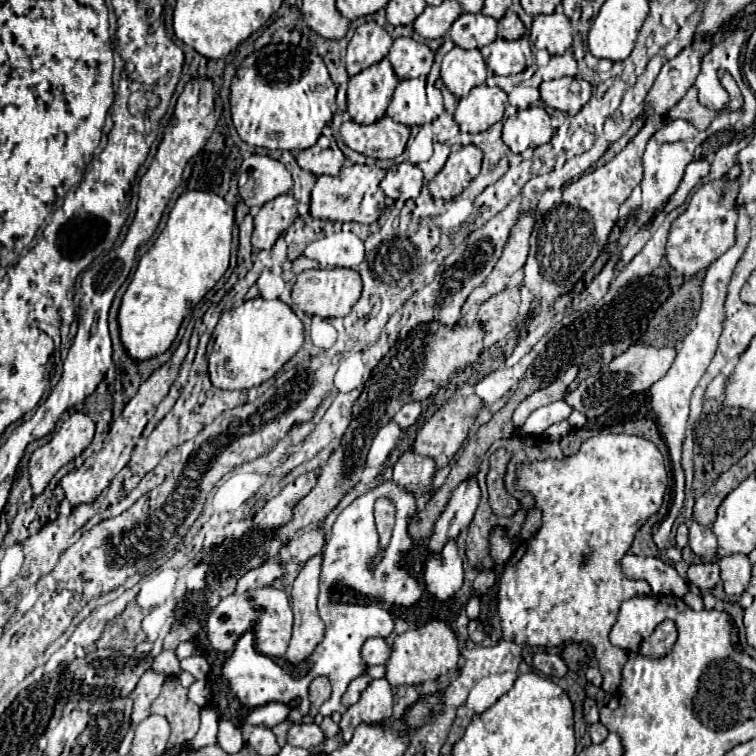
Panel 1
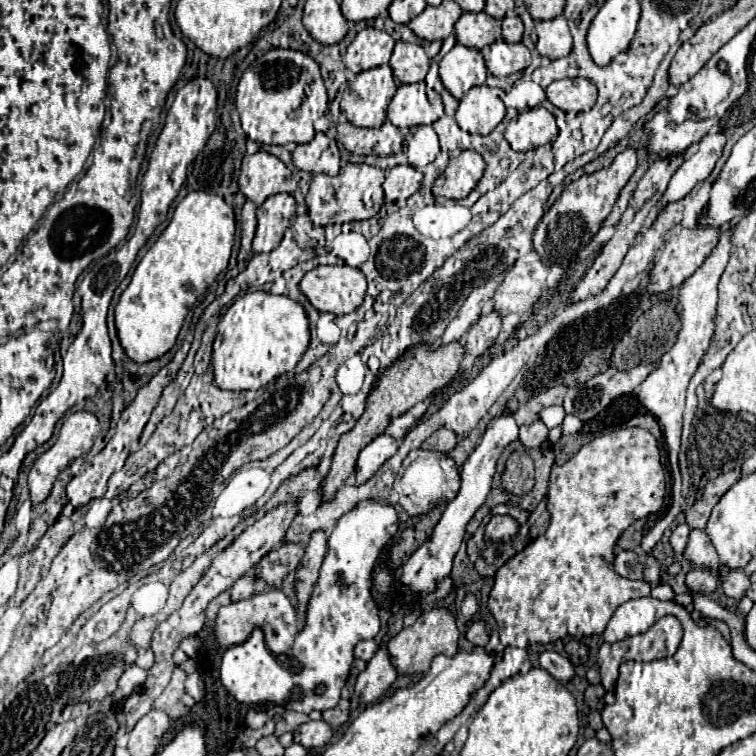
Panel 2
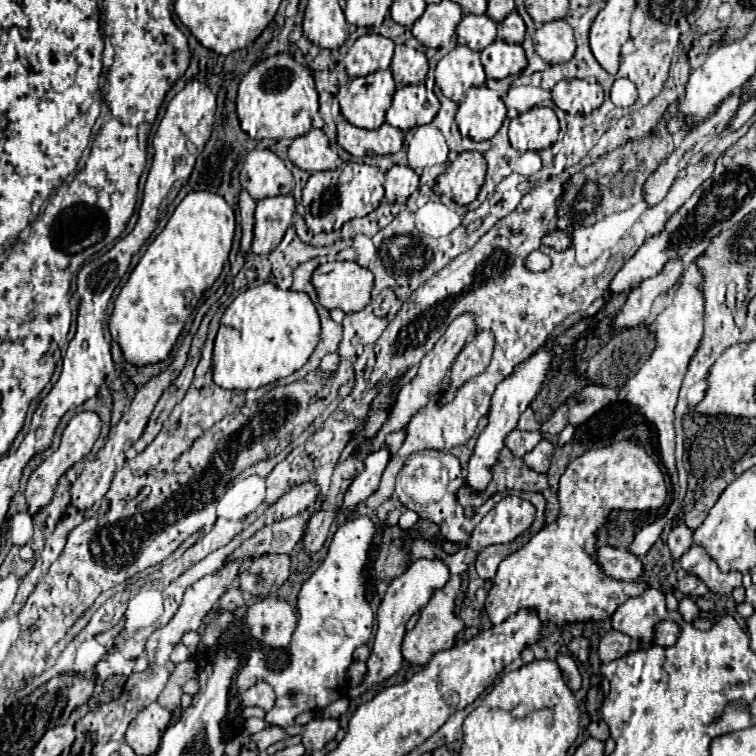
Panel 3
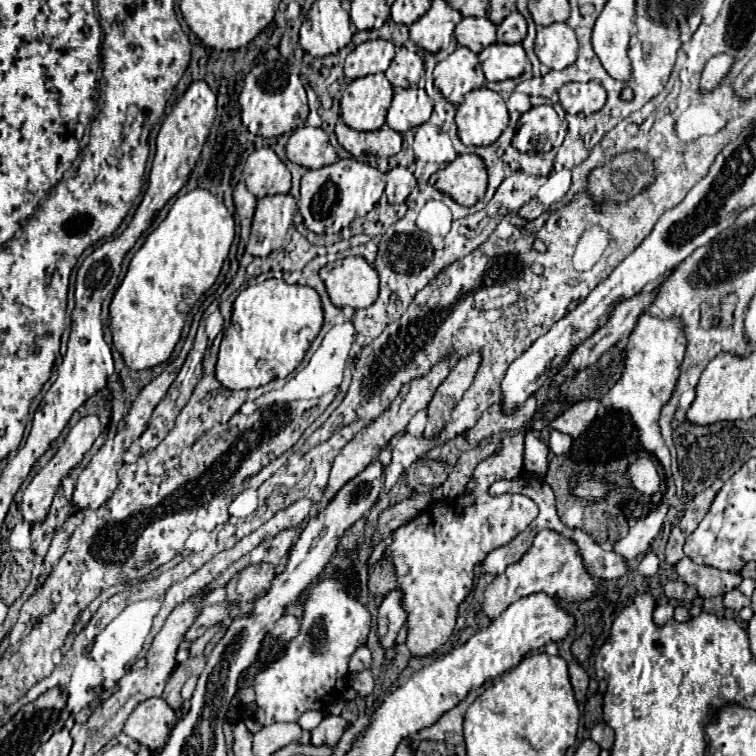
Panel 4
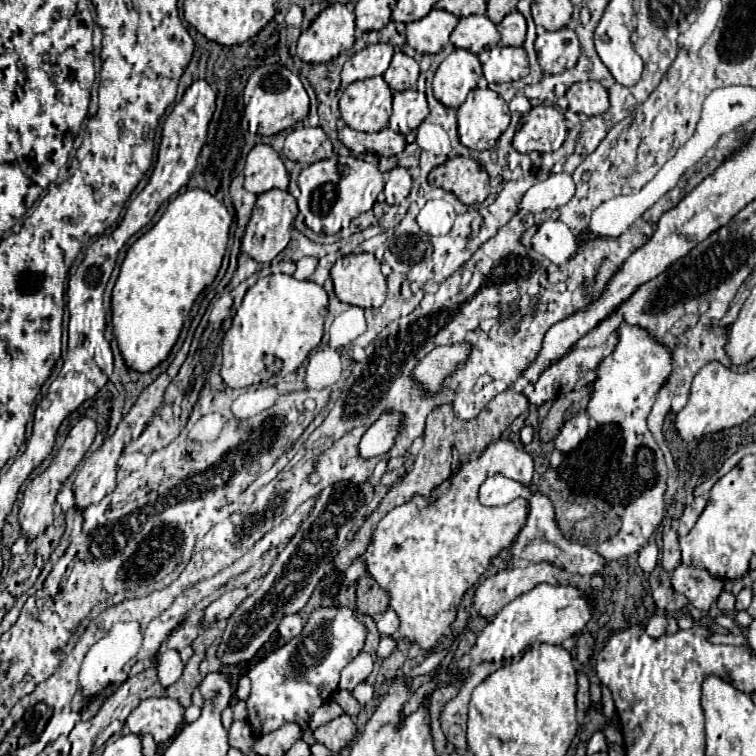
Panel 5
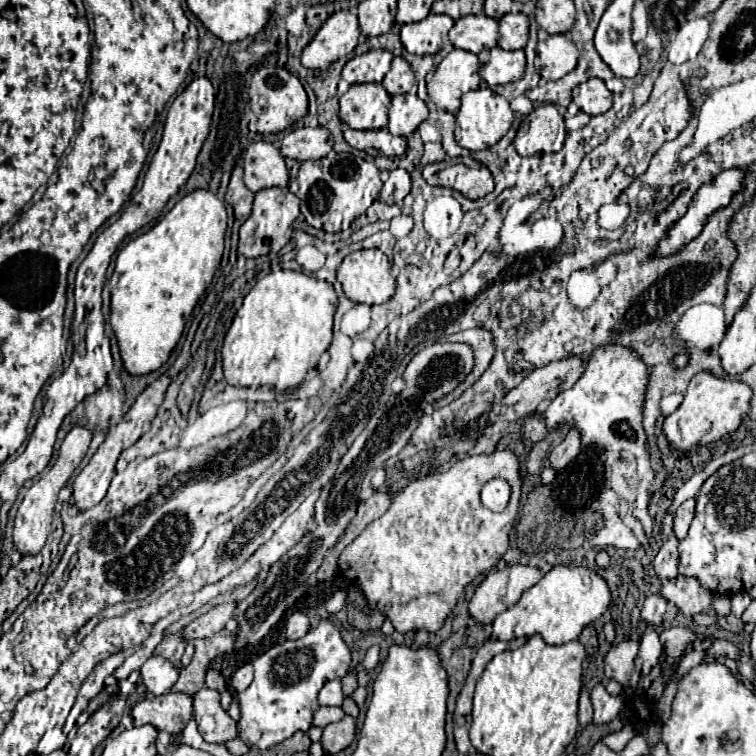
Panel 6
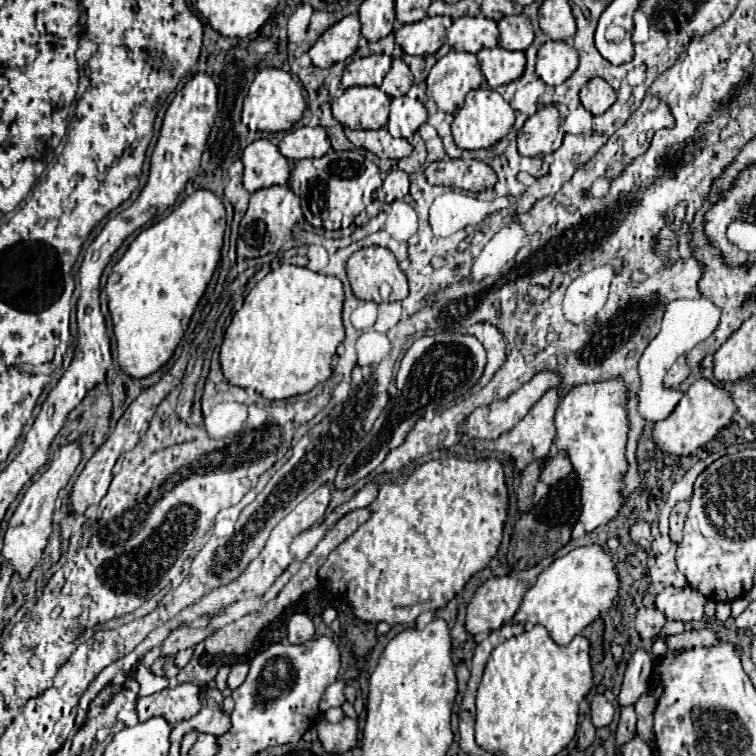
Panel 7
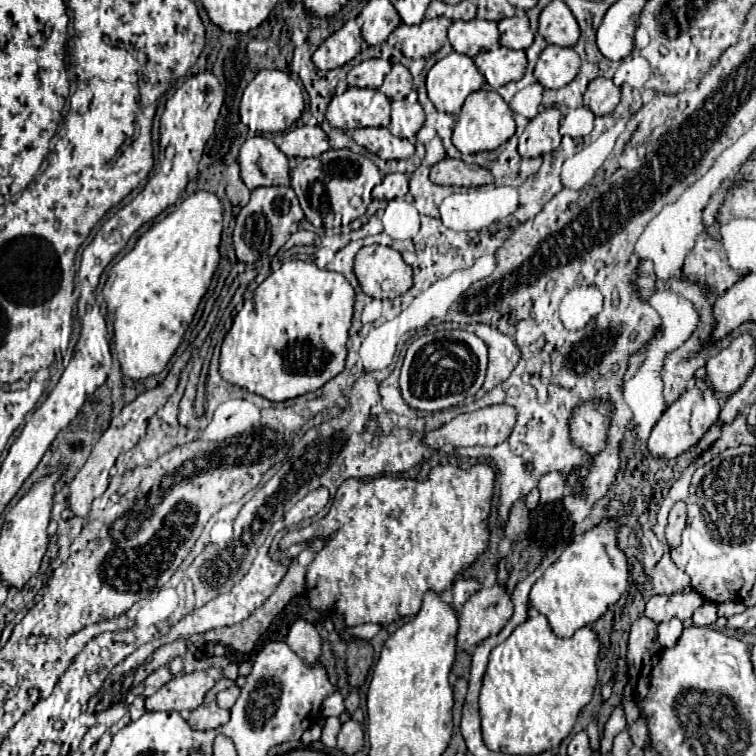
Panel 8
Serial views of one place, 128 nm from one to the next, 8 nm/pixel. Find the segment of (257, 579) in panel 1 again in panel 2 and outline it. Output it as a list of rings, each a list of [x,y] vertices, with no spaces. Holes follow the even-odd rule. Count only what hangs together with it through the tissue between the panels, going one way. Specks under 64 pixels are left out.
[[[244,574],[244,578],[234,582],[234,586],[230,588],[230,598],[232,598],[232,602],[238,602],[244,598],[250,598],[252,592],[254,592],[254,578]]]

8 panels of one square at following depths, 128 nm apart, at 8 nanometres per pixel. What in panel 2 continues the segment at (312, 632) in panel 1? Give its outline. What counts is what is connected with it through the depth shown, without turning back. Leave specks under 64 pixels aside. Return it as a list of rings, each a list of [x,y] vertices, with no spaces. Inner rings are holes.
[[[316,530],[316,532],[312,532],[312,536],[306,544],[300,570],[296,572],[296,578],[298,578],[296,594],[298,594],[298,604],[300,604],[298,610],[300,610],[302,618],[304,618],[304,610],[308,606],[308,598],[312,594],[312,586],[318,578],[324,554],[326,554],[326,534],[324,534],[324,530]]]

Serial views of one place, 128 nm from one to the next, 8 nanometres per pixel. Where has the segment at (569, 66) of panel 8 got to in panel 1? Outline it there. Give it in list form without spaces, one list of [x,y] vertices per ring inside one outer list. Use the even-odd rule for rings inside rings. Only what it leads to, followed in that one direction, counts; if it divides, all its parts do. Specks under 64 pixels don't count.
[[[556,10],[554,14],[548,16],[544,14],[536,16],[530,30],[530,40],[534,42],[536,48],[544,48],[552,56],[560,56],[572,44],[570,20],[562,10]]]

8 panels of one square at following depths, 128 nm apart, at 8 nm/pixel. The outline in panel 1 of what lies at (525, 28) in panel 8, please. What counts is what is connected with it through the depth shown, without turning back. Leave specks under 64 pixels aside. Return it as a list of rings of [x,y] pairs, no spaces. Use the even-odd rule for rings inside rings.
[[[508,10],[504,18],[498,20],[498,36],[504,40],[518,40],[524,34],[524,24],[516,12]]]

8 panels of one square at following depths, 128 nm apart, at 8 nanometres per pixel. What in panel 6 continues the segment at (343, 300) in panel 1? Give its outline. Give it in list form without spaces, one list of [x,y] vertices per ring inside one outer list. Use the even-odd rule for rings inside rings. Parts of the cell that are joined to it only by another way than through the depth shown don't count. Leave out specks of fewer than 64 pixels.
[[[378,248],[348,254],[338,268],[338,280],[352,302],[368,306],[384,304],[396,292],[396,280],[390,274],[390,260]]]

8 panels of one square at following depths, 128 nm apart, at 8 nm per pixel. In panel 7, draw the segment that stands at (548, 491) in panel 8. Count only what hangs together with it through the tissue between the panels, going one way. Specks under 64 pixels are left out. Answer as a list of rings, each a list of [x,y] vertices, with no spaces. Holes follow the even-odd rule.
[[[558,454],[546,464],[546,468],[540,474],[540,480],[544,484],[552,486],[552,484],[560,482],[562,478],[566,478],[570,472],[572,472],[572,466],[568,466],[568,458],[564,458],[564,454]]]

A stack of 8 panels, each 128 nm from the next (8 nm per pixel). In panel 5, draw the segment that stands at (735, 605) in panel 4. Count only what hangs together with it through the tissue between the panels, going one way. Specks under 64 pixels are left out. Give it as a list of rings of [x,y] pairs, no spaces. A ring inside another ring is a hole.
[[[722,592],[722,594],[718,596],[718,600],[716,600],[718,608],[720,608],[724,614],[734,612],[734,602],[736,602],[736,598],[734,598],[734,594],[730,594],[730,592]]]

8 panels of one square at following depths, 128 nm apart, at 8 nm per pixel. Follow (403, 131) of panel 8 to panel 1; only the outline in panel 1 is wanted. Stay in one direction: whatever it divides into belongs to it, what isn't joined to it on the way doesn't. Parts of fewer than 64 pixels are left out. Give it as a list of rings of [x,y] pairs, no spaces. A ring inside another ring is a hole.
[[[426,77],[416,78],[416,80],[408,80],[408,82],[400,82],[396,92],[394,92],[394,98],[388,106],[388,116],[398,122],[398,124],[404,124],[404,126],[420,126],[420,124],[426,124],[426,122],[432,122],[438,118],[444,112],[443,96],[438,88],[427,84]]]

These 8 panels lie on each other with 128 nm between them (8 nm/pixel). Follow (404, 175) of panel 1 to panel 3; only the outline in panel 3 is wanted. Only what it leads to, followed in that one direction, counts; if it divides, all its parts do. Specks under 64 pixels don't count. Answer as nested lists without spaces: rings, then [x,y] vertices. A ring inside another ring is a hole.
[[[392,166],[386,172],[386,200],[404,204],[412,192],[420,186],[420,178],[410,166]]]

